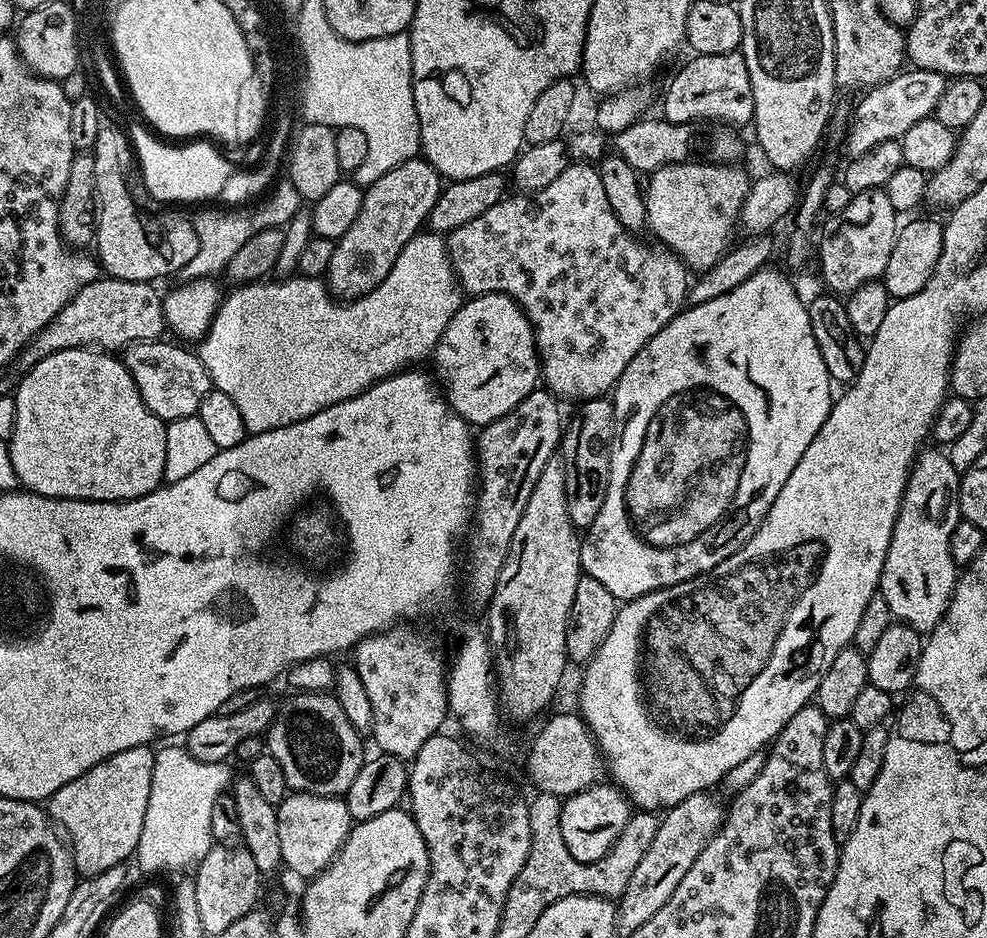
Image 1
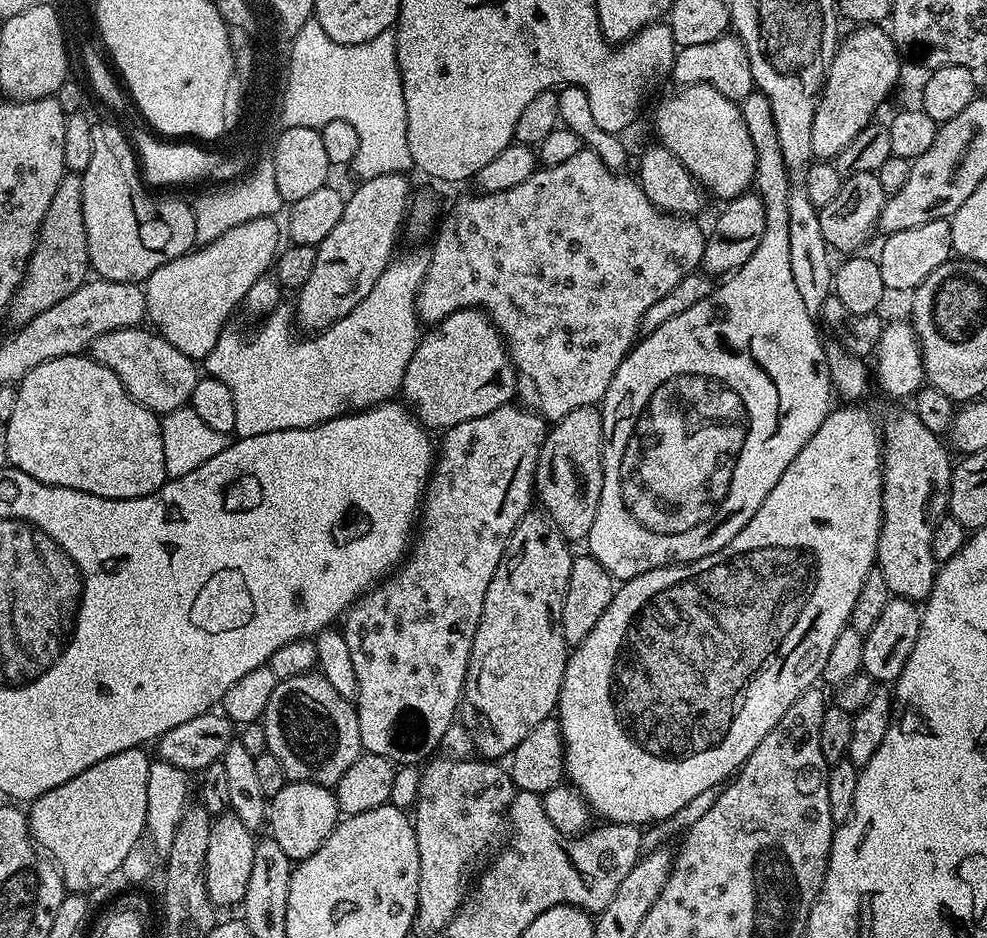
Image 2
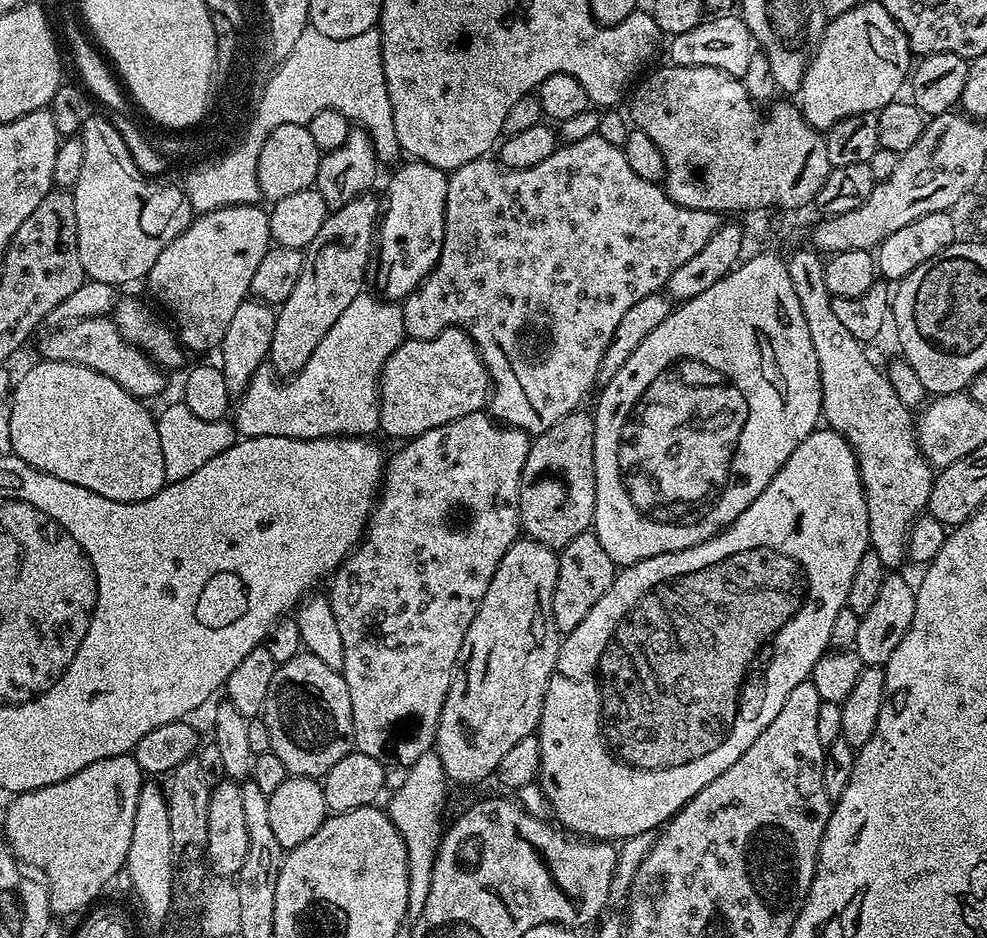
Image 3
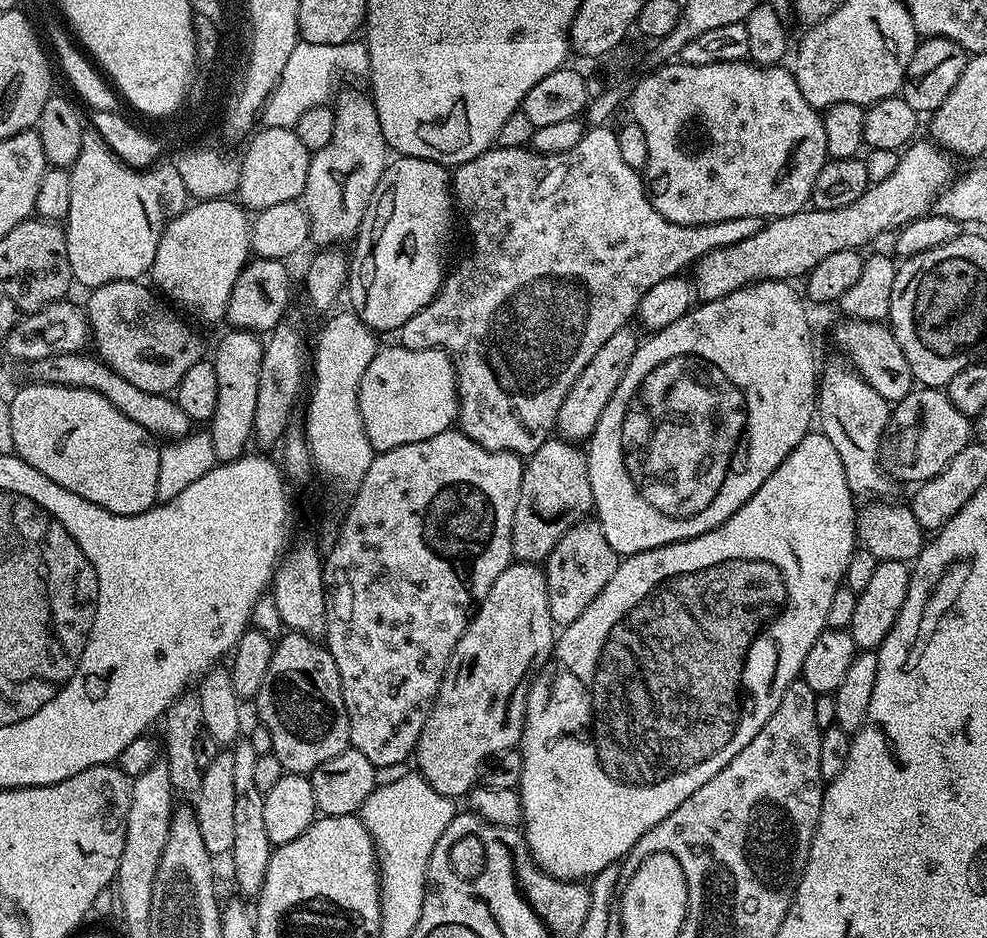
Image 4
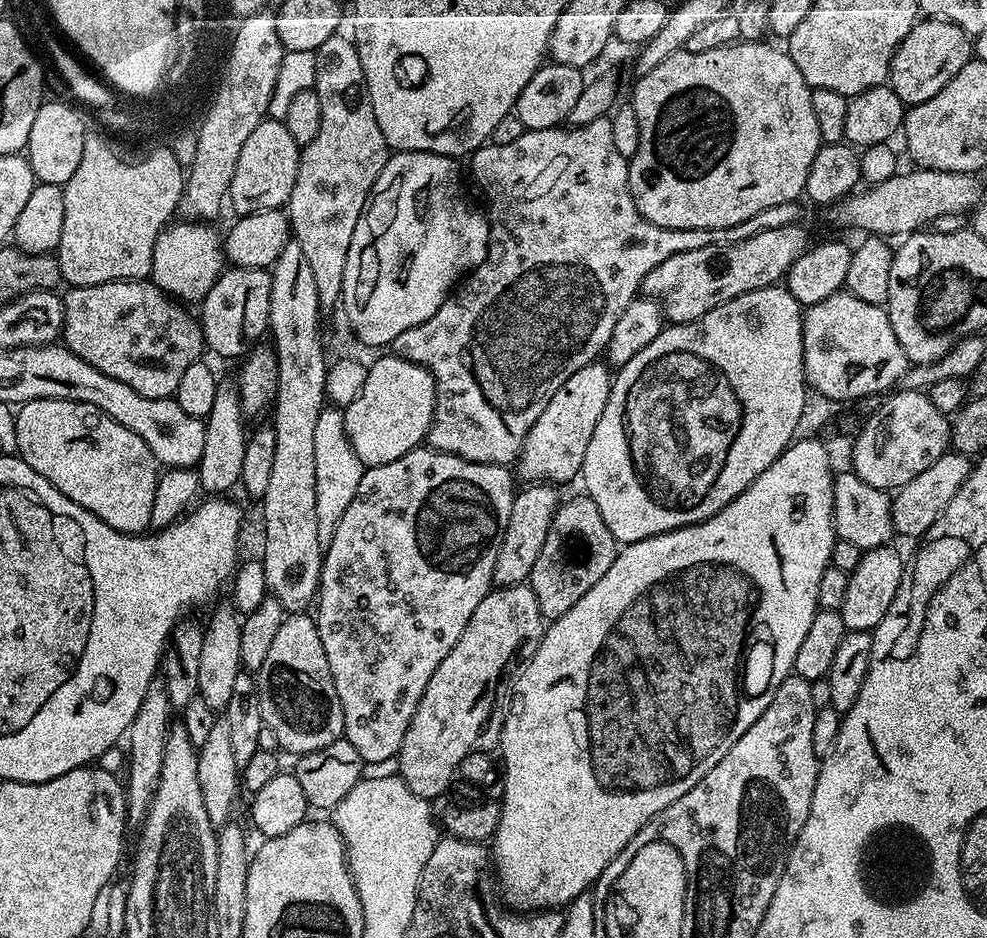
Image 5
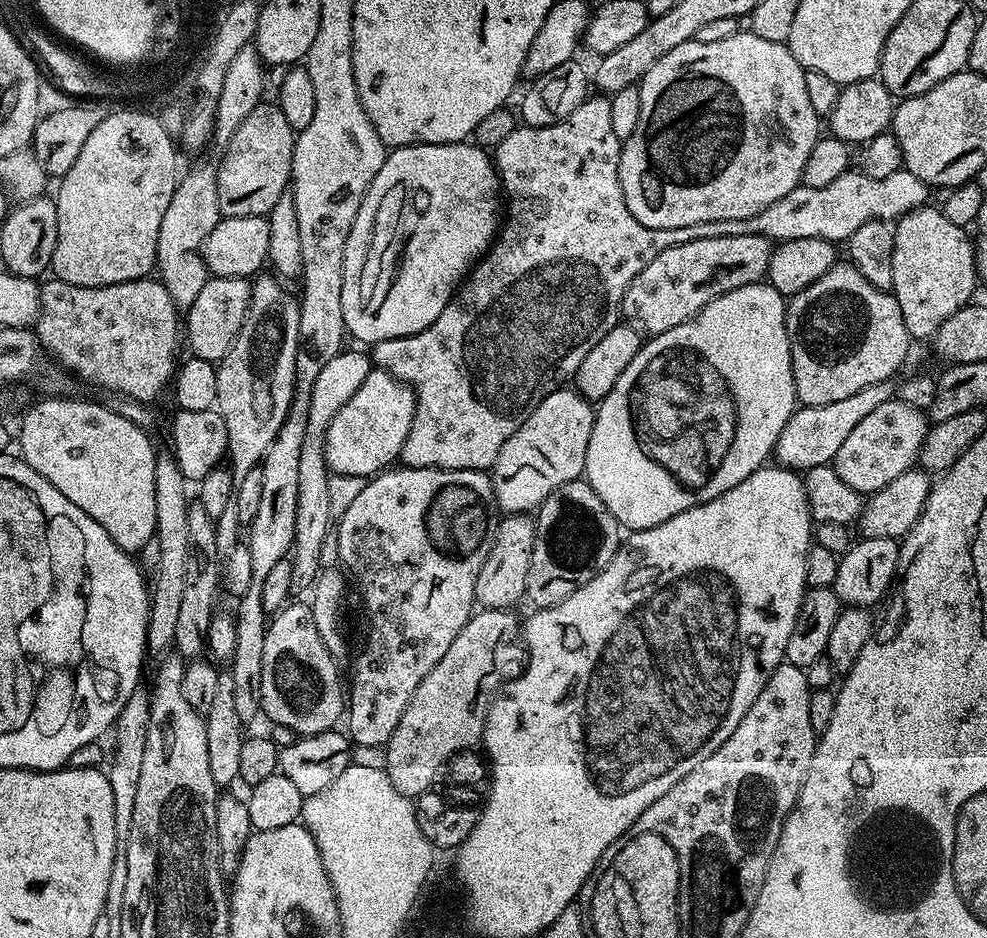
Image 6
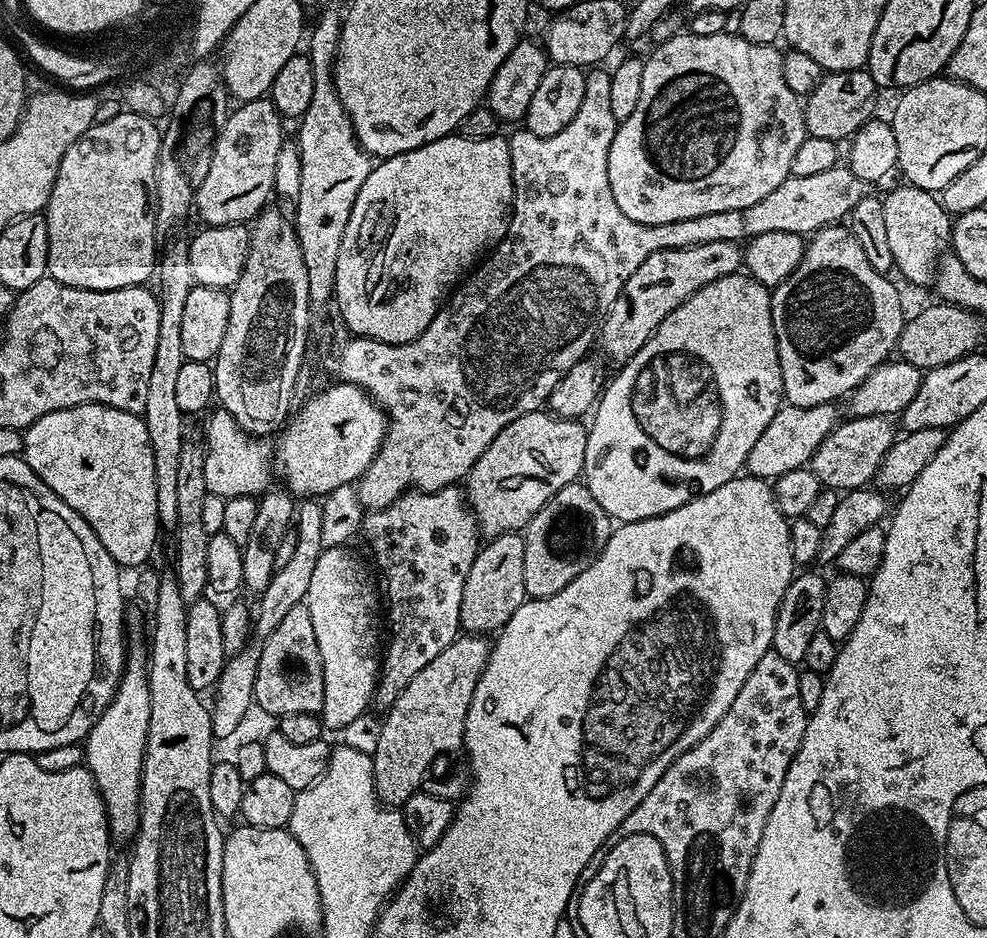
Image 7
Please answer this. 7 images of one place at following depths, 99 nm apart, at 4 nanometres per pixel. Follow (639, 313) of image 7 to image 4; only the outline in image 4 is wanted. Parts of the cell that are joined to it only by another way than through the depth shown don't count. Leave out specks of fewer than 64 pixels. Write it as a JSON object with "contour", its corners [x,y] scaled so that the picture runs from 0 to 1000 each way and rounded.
{"contour":[[[943,148],[931,149],[919,155],[902,190],[894,190],[889,196],[880,195],[873,211],[865,211],[861,220],[849,220],[849,224],[823,222],[788,230],[779,233],[760,254],[716,269],[703,283],[704,314],[716,322],[729,320],[772,299],[805,300],[805,294],[816,295],[833,275],[841,275],[841,271],[849,271],[849,267],[874,265],[874,260],[890,255],[895,247],[907,248],[923,235],[941,229],[948,212],[967,191],[967,171]]]}

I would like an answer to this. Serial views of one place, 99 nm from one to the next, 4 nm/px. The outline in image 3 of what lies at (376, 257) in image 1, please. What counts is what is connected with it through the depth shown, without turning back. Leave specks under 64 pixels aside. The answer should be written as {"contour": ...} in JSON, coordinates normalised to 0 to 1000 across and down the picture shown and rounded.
{"contour":[[[370,207],[333,225],[322,254],[318,254],[307,270],[302,301],[280,334],[278,360],[272,374],[271,387],[281,402],[291,403],[305,397],[310,386],[314,386],[314,377],[318,377],[322,365],[330,360],[330,352],[334,352],[347,330],[370,310],[369,289],[373,286],[373,276],[379,273],[379,253],[387,226],[386,214],[375,210]]]}

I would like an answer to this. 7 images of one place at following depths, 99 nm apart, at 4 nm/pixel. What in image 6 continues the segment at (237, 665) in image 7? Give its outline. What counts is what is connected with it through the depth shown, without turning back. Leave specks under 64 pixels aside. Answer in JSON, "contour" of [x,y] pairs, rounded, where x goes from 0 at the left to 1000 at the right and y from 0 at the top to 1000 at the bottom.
{"contour":[[[355,371],[330,386],[315,413],[314,437],[311,438],[310,462],[302,490],[302,543],[299,544],[299,578],[294,590],[296,624],[299,628],[311,628],[319,622],[326,603],[325,584],[331,579],[335,563],[334,527],[332,509],[334,500],[329,493],[329,463],[338,441],[342,439],[366,414],[377,393],[372,376]]]}

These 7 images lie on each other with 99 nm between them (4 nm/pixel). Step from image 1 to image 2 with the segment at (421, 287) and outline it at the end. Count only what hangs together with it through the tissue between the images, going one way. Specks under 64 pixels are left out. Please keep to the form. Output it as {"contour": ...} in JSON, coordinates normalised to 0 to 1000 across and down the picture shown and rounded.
{"contour":[[[417,269],[414,273],[398,276],[393,287],[379,301],[379,309],[355,330],[342,343],[327,354],[313,357],[312,362],[301,362],[302,355],[295,327],[285,326],[271,334],[272,341],[261,352],[248,358],[243,352],[228,351],[218,371],[208,381],[208,398],[229,407],[237,422],[238,458],[241,467],[260,466],[278,458],[306,457],[322,454],[331,448],[363,439],[379,431],[387,431],[409,412],[411,390],[419,382],[419,373],[426,368],[428,342],[421,333],[421,314],[434,287],[434,273]]]}

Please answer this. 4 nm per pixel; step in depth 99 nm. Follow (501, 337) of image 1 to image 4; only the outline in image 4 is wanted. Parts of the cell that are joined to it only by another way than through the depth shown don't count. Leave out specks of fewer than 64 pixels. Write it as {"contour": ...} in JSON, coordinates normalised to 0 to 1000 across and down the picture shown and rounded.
{"contour":[[[386,370],[365,408],[365,440],[373,470],[382,483],[455,459],[464,448],[462,390],[449,371]]]}

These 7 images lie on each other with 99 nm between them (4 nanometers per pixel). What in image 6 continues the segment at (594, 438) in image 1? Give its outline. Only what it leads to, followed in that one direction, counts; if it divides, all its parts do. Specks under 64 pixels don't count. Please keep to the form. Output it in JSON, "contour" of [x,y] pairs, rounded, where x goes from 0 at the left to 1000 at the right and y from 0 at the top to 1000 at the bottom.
{"contour":[[[535,548],[508,549],[501,578],[496,582],[496,591],[492,591],[492,599],[488,599],[488,608],[484,608],[484,620],[480,620],[481,643],[487,649],[518,649],[528,639],[532,639],[535,630],[535,613],[537,612],[537,591],[543,572],[543,557]]]}

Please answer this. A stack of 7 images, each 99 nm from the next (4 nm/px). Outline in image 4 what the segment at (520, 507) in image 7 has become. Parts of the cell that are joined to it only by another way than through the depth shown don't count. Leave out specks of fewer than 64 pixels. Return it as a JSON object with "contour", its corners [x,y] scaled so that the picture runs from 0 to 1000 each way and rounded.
{"contour":[[[633,348],[624,353],[621,358],[614,360],[614,369],[594,386],[594,394],[586,399],[581,407],[579,416],[573,420],[569,433],[565,437],[565,446],[562,455],[567,456],[566,464],[576,471],[592,471],[600,464],[600,459],[606,454],[606,446],[610,446],[610,437],[614,437],[614,429],[626,416],[626,407],[634,399],[638,386],[642,382],[646,370],[646,361],[639,354],[639,349]]]}

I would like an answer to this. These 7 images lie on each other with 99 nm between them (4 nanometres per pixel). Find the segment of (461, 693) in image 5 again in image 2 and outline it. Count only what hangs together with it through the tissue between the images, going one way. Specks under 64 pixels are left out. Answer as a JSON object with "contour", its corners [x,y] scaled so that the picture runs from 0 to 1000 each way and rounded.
{"contour":[[[543,544],[536,545],[525,557],[509,591],[509,599],[505,599],[505,608],[501,608],[501,616],[496,616],[496,626],[492,628],[488,659],[476,693],[465,762],[468,768],[470,763],[471,774],[478,779],[478,789],[486,801],[483,803],[499,812],[506,811],[506,806],[514,807],[523,799],[525,791],[529,791],[529,787],[545,774],[545,770],[556,767],[563,759],[578,698],[578,688],[569,676],[569,646],[582,596],[582,588],[575,584],[579,584],[576,577],[571,575],[554,549]]]}

